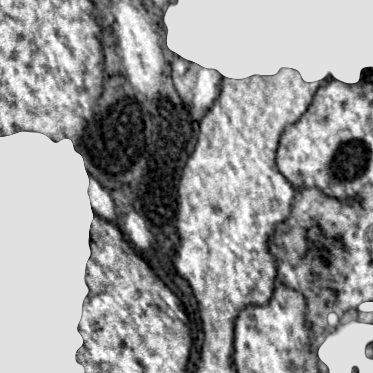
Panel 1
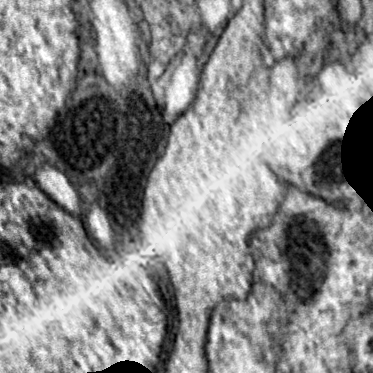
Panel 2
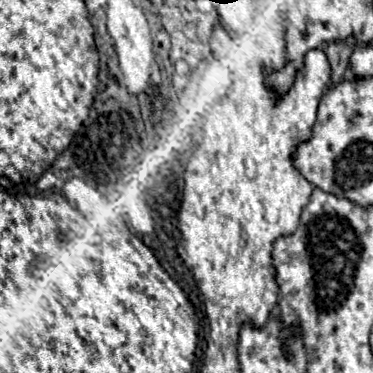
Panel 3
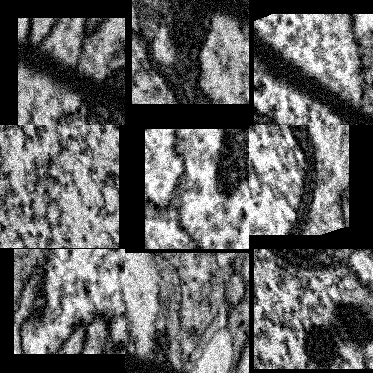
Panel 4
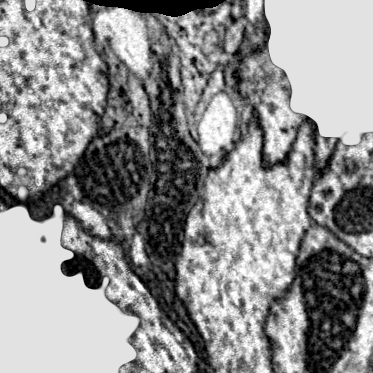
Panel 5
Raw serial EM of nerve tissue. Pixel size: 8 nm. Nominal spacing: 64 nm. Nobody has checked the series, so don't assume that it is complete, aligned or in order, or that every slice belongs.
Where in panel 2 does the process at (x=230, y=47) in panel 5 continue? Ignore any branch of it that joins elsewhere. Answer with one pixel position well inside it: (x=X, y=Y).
(x=195, y=42)

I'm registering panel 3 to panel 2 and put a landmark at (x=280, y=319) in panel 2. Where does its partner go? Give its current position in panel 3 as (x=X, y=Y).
(x=310, y=319)

